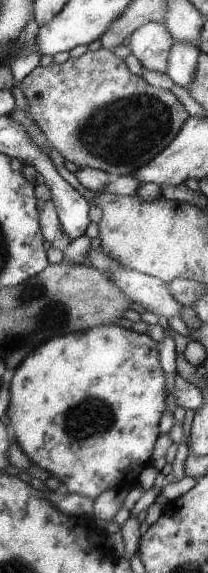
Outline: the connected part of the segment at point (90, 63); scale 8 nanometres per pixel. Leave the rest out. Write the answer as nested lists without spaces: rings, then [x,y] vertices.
[[[106,48],[88,50],[64,63],[38,65],[20,82],[18,87],[27,99],[28,111],[50,146],[80,169],[98,169],[110,175],[132,175],[166,149],[191,117],[174,92],[154,87],[143,77],[134,75],[122,58]]]

